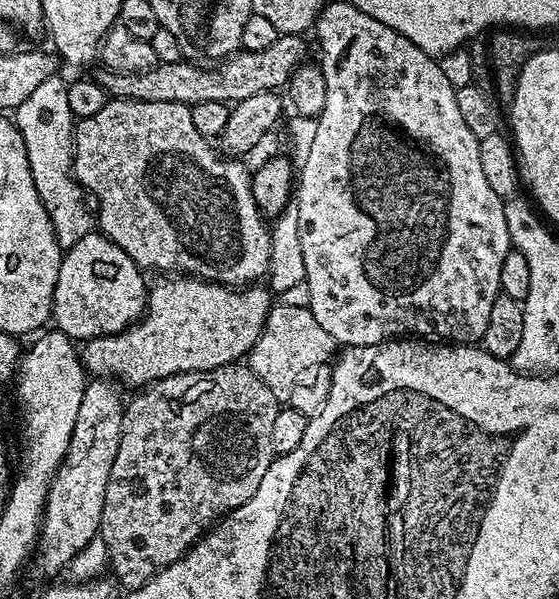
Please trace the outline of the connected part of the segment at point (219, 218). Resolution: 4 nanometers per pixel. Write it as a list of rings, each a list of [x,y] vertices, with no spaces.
[[[115,98],[107,100],[95,116],[87,116],[76,123],[73,131],[73,176],[82,190],[97,197],[95,202],[95,222],[100,233],[106,234],[142,271],[165,270],[169,276],[188,276],[201,278],[205,282],[217,282],[221,286],[230,288],[244,288],[262,281],[261,277],[269,274],[269,247],[270,227],[263,217],[261,210],[255,204],[253,196],[253,181],[250,171],[245,171],[244,161],[234,160],[232,157],[222,156],[215,149],[210,139],[204,138],[191,121],[191,112],[188,106],[178,102],[136,102],[135,100],[123,100]]]

